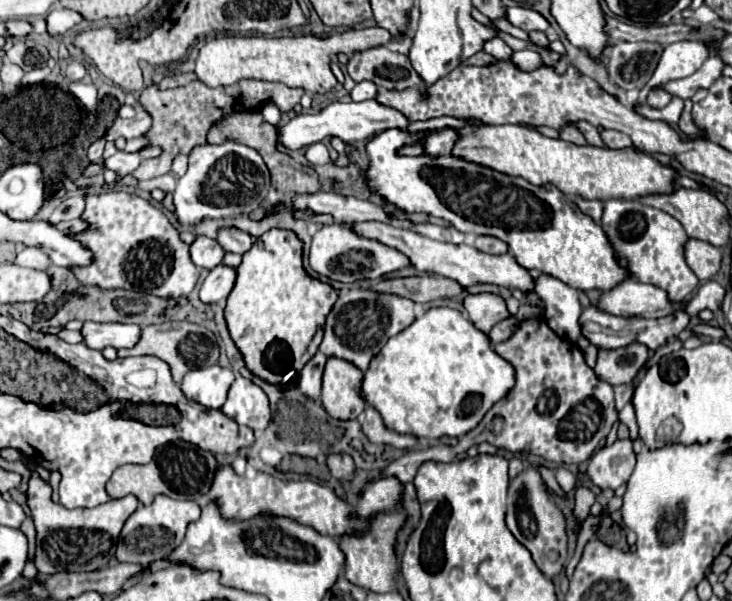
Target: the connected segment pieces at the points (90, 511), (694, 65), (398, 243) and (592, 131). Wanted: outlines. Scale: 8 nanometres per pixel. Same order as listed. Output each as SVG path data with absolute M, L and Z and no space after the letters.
M36 474L30 478L28 506L36 524L36 568L42 574L56 574L60 570L68 572L88 572L106 566L114 558L118 534L128 520L128 516L138 508L134 496L124 496L120 500L108 500L96 508L74 508L68 510L62 504L52 502L52 488L44 484Z
M674 42L672 46L666 46L654 76L639 93L637 104L646 104L647 96L654 86L694 74L708 56L710 50L704 42Z
M362 222L362 224L354 224L354 230L366 238L376 238L388 246L398 248L400 252L404 252L412 266L420 272L428 272L428 274L440 274L444 278L456 280L462 288L474 286L474 284L494 284L494 286L502 286L508 290L522 290L522 292L530 292L536 286L536 278L522 268L512 252L506 254L484 254L472 246L466 244L446 244L446 242L436 242L430 240L422 234L410 232L410 230L400 230L400 228L392 228L392 226L384 226L382 222Z
M578 122L576 128L580 128L580 132L586 136L586 140L588 140L590 146L598 146L598 148L604 148L604 146L606 146L604 140L600 138L598 128L594 128L592 124L588 124L588 122Z

